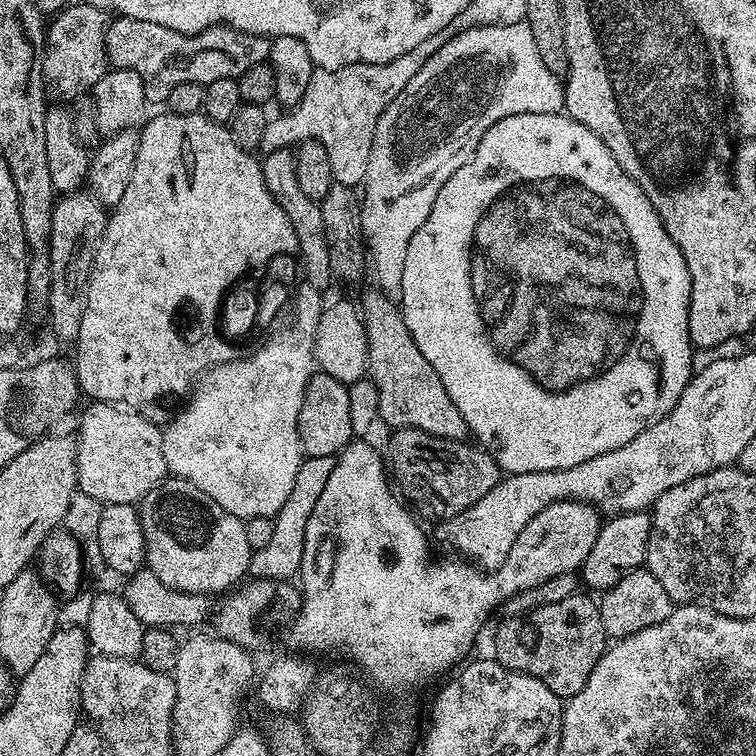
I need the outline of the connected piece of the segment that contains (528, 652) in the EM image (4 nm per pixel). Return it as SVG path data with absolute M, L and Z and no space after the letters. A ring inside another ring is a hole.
M575 594L560 602L540 605L524 615L501 619L500 629L496 632L496 663L538 678L558 697L578 694L578 690L586 686L590 670L594 670L606 647L600 605L588 596Z

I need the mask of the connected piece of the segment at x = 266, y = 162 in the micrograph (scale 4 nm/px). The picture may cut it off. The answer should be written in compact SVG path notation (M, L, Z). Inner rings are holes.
M286 147L263 153L260 169L266 182L266 190L274 193L278 206L282 206L286 218L290 220L290 226L294 228L298 264L302 269L303 279L310 286L327 289L327 284L333 283L334 277L330 266L330 250L326 246L326 226L322 226L322 210L319 203L306 198L306 194L302 194L298 186L295 151L291 147Z

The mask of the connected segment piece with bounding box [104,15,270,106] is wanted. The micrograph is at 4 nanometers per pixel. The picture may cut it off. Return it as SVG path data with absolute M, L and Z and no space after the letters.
M117 15L109 23L108 32L104 35L109 65L134 70L134 74L142 78L148 104L152 106L163 105L178 82L206 85L218 82L218 78L237 79L250 70L250 66L267 61L269 43L267 36L255 36L227 26L204 28L198 33L189 34L158 26L158 22L142 22L122 15Z

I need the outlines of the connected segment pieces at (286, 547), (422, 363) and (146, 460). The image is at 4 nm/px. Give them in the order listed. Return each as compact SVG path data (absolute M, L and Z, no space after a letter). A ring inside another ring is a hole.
M318 455L305 457L295 474L294 487L290 490L290 497L282 504L282 509L273 517L271 536L266 545L253 551L249 566L249 575L260 580L293 579L300 571L302 550L306 534L306 524L314 505L322 494L326 481L336 465L336 456Z
M371 290L358 300L360 314L364 318L368 355L366 357L366 376L376 387L376 408L380 416L389 424L389 429L417 428L444 440L463 441L469 435L458 406L450 402L442 378L434 374L434 366L426 362L422 350L418 350L410 330L406 330L404 315L397 301L391 300L379 290Z
M92 402L87 405L89 408L80 416L80 436L75 437L76 441L76 486L79 491L90 495L91 498L99 500L102 505L110 503L128 503L135 505L140 499L150 491L151 488L157 488L158 485L169 475L168 467L166 466L166 458L162 454L162 432L159 427L155 428L150 421L144 416L139 416L139 411L129 410L124 406L114 404L106 404L103 402Z

